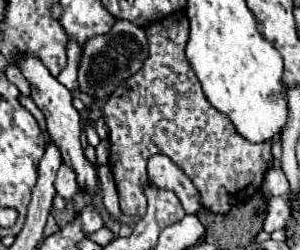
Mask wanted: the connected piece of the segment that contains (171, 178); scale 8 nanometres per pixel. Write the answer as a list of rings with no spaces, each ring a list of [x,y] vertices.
[[[164,154],[152,156],[148,162],[148,176],[156,188],[164,188],[176,194],[186,214],[198,214],[206,210],[200,202],[200,192],[196,190],[192,180],[168,156]]]

